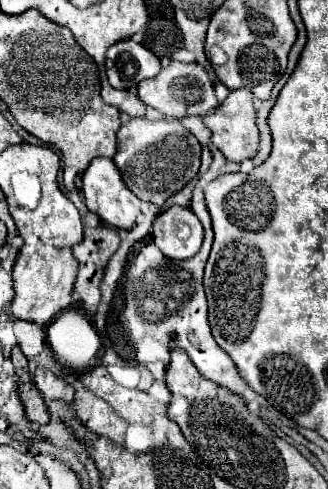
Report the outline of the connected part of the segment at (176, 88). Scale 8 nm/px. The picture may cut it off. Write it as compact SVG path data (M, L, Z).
M171 61L167 67L161 69L161 73L157 77L141 81L139 99L149 107L159 109L165 117L173 117L173 119L183 119L187 115L203 117L219 105L207 71L199 63L179 63L179 61Z

